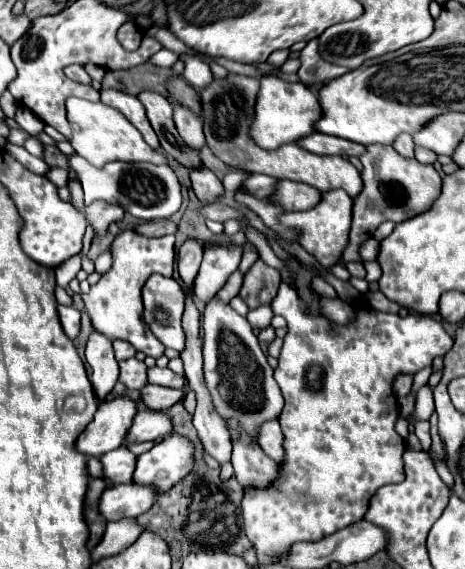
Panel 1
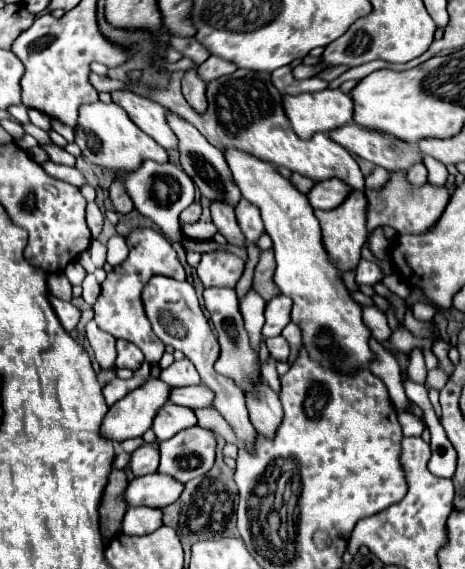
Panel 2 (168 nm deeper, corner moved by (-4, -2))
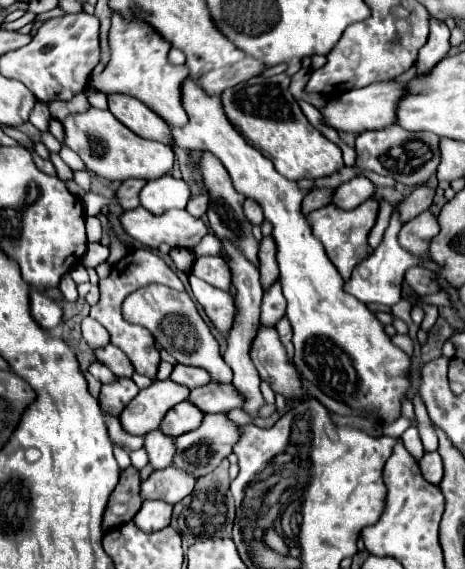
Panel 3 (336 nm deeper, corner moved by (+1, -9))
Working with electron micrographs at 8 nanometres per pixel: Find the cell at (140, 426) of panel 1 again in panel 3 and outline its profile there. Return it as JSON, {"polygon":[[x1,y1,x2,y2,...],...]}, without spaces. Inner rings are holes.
{"polygon":[[179,402,165,414,159,430,163,430,163,434,175,438,175,436,181,436,185,432,199,428,201,420,203,420,203,412,199,408,195,408,189,402]]}

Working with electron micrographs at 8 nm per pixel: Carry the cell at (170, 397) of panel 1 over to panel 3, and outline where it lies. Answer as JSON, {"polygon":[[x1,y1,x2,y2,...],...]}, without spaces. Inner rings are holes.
{"polygon":[[209,382,205,386,191,390,187,400,191,404,199,406,199,410,203,410,203,414,221,414,231,408,239,408,243,404,241,394,231,384,223,386,223,384,215,384,215,382]]}

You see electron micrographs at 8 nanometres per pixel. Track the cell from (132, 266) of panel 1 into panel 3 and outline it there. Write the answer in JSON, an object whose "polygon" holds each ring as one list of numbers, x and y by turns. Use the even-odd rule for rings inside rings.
{"polygon":[[139,248,139,250,133,250,129,252,123,260,119,260,113,268,111,268,111,274,105,278,105,280,99,280,99,290,101,290,101,300,91,308,91,318,95,318,97,322,101,322,105,326,105,330,109,332,111,336,111,344,115,344,117,348,121,348,129,360,133,362,135,366,135,372,137,374,143,374,143,376,149,376,149,378,155,378,157,374,157,366,159,366,159,350,155,348,155,340,151,336,151,332,143,326,135,326,135,324,129,324,123,314,121,314,121,304,125,300,127,294,147,286,147,284,165,284,169,288,175,288,175,290,183,290,183,282,177,278,177,274,165,264,163,258,159,258,153,250,149,248]]}

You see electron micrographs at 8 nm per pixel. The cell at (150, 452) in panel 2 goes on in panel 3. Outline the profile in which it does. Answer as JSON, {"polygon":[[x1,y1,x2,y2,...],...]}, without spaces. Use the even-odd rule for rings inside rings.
{"polygon":[[153,430,145,436,145,452,149,456,149,464,153,470,163,470,171,466,173,454,175,454,175,438,165,436,161,430]]}

